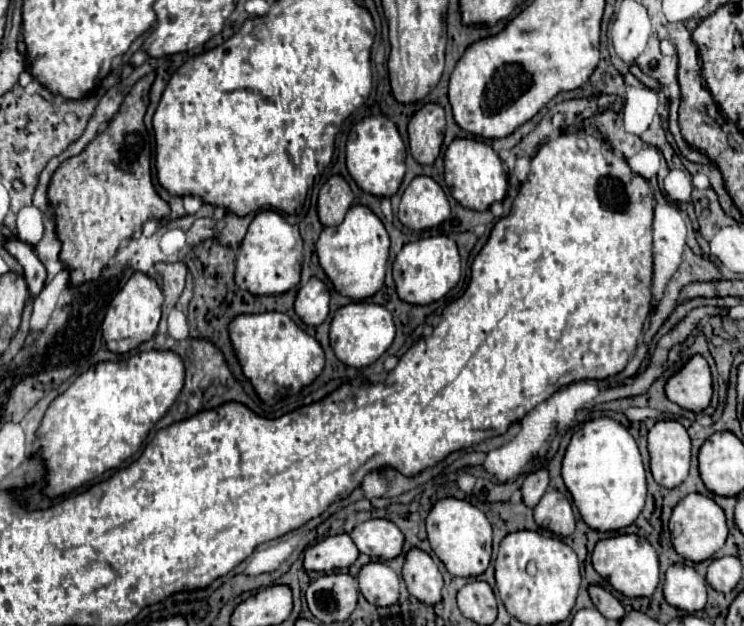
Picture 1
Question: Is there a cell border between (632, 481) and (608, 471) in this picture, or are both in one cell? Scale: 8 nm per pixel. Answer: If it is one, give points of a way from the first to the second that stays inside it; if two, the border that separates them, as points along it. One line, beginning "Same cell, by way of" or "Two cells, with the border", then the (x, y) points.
Same cell, by way of (620, 472)

